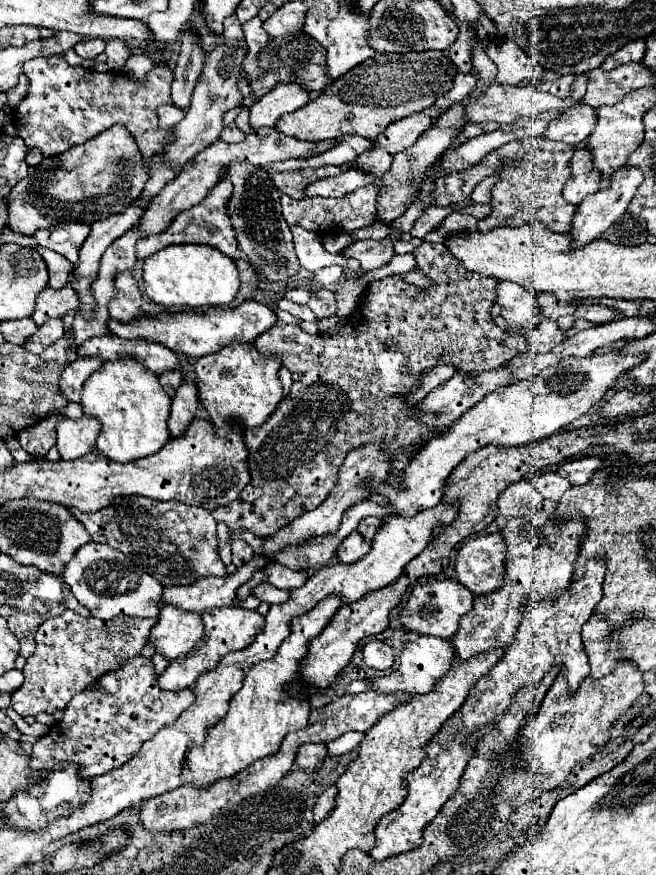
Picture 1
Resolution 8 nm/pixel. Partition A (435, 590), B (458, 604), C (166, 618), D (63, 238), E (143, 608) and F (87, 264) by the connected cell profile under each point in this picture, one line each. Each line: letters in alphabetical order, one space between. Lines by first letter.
A B
C
D
E
F

